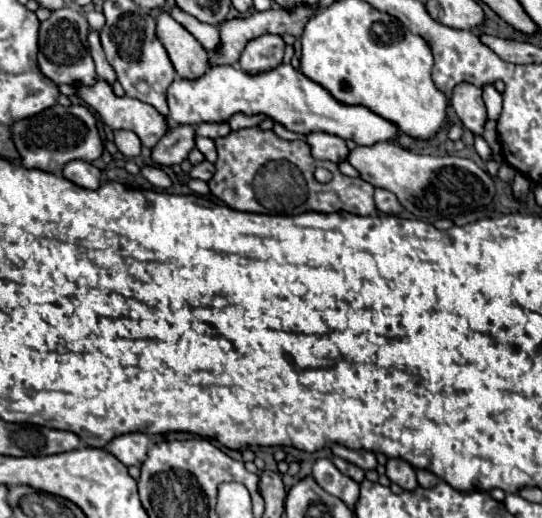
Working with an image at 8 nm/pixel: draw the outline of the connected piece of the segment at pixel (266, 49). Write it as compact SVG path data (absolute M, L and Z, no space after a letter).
M270 33L260 35L244 47L244 51L240 55L240 67L248 73L274 69L282 63L284 47L286 47L286 43L284 43L282 35L270 35Z

